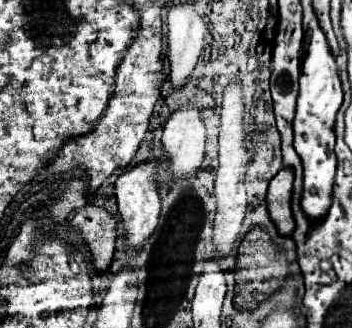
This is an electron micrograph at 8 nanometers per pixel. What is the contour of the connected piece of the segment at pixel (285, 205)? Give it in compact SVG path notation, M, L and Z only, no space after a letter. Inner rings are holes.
M285 167L273 177L267 193L267 209L281 235L289 235L295 229L291 213L291 195L293 195L293 169Z

